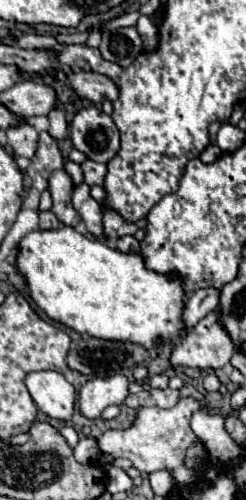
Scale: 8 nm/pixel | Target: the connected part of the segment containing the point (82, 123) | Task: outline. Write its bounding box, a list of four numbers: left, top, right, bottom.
[70,105,120,163]

